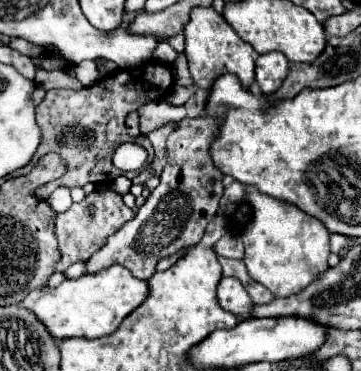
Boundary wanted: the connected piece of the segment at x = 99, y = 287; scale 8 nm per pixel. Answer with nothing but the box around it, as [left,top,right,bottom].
[20,264,148,340]

